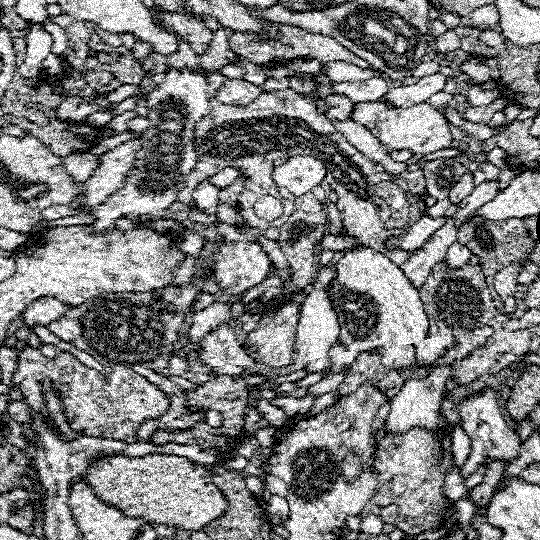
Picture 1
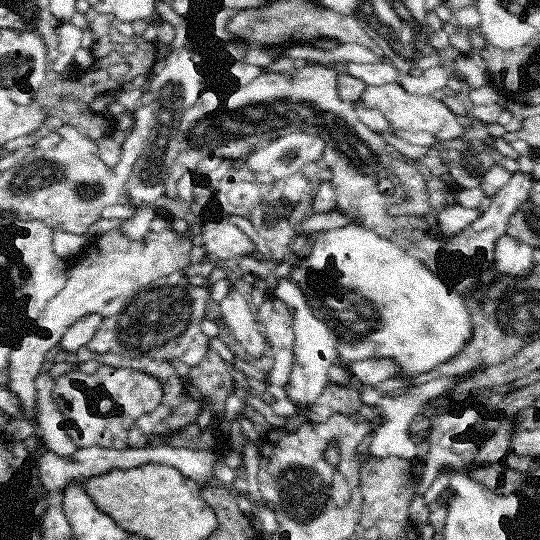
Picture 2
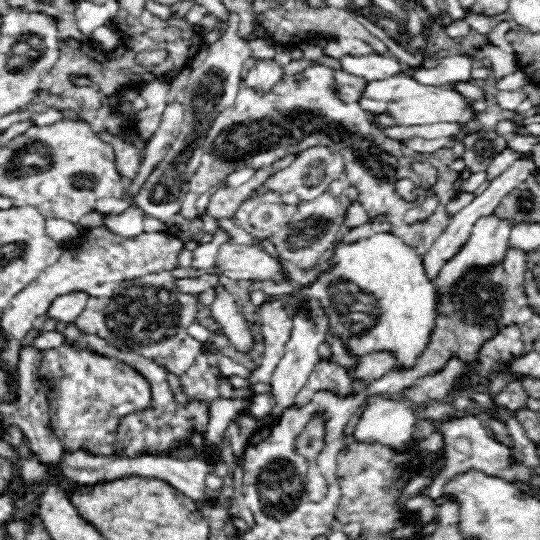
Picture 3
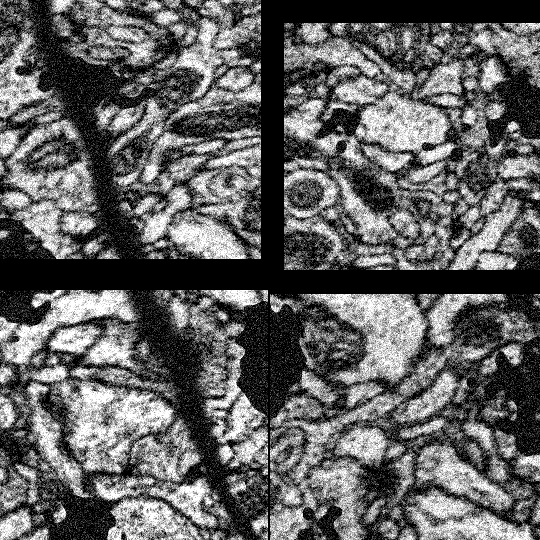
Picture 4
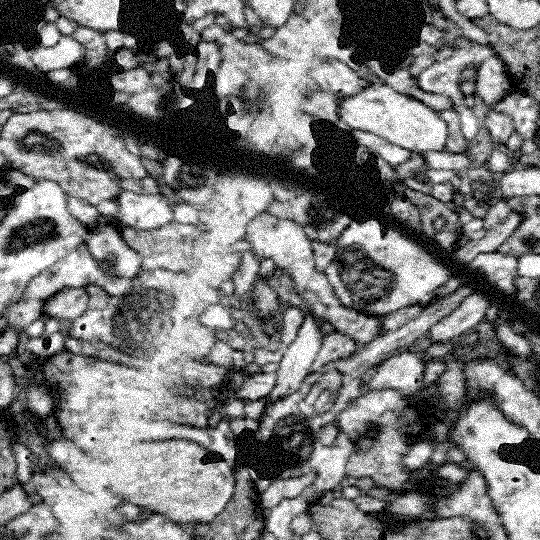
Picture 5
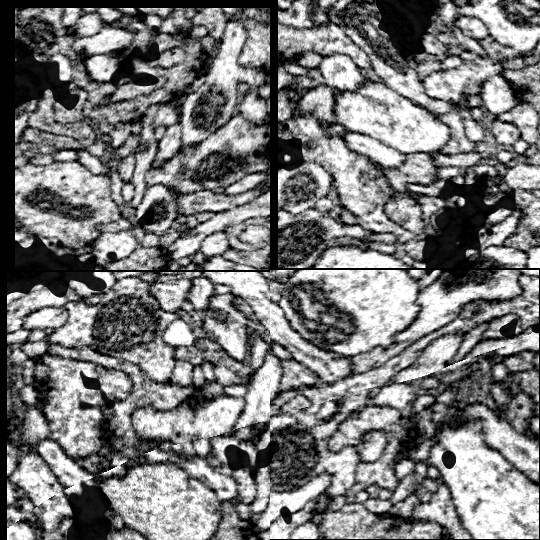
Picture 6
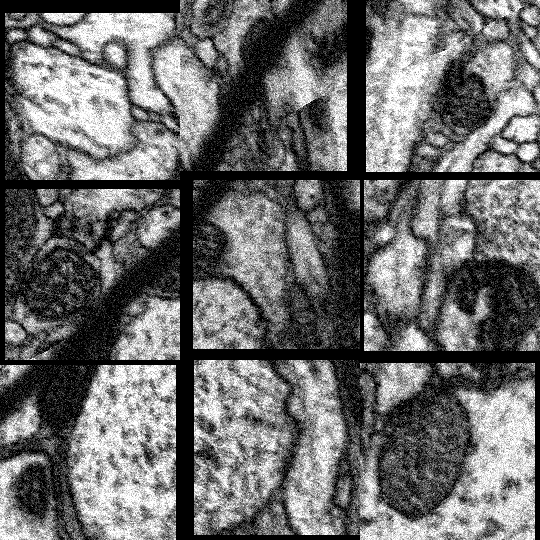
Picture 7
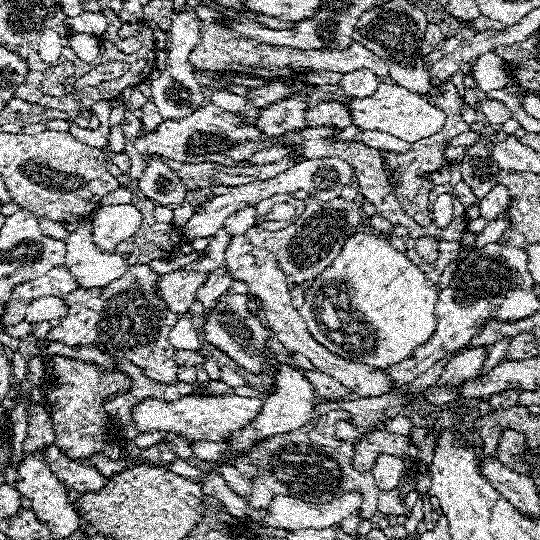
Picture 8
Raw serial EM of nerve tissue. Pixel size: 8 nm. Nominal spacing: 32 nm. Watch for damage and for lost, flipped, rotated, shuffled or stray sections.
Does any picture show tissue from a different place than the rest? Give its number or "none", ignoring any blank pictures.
7

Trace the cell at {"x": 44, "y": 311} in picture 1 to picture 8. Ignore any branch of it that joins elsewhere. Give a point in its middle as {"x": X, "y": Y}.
{"x": 46, "y": 309}

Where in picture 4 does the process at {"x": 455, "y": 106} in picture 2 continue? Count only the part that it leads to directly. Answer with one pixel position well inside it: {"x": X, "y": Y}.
{"x": 444, "y": 101}

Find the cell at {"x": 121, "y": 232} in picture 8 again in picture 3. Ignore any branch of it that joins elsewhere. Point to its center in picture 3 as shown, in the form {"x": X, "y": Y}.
{"x": 217, "y": 83}

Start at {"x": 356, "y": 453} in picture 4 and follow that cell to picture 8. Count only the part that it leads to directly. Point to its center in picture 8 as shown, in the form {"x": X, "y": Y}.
{"x": 403, "y": 426}

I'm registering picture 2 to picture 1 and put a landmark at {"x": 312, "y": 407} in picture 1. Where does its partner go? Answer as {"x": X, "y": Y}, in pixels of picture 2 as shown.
{"x": 288, "y": 424}

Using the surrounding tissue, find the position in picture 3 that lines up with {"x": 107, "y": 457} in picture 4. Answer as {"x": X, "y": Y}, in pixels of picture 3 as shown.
{"x": 93, "y": 437}

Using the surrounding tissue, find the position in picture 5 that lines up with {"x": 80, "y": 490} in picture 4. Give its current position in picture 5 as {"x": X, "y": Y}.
{"x": 76, "y": 467}

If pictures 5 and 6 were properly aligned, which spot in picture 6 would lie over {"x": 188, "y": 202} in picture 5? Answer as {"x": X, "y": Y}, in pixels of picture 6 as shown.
{"x": 152, "y": 232}

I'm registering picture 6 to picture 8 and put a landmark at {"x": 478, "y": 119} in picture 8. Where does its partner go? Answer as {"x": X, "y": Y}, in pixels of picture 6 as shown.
{"x": 486, "y": 141}

